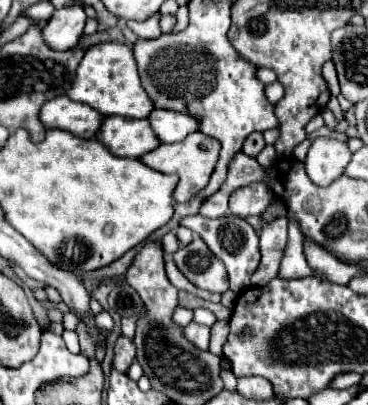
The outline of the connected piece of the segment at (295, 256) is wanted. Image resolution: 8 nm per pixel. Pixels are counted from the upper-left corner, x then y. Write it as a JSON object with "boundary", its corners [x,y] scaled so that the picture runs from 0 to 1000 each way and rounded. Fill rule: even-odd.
{"boundary":[[[785,538],[785,598],[780,598],[780,617],[764,647],[764,667],[758,667],[764,686],[834,686],[851,681],[861,691],[883,691],[894,696],[894,686],[861,667],[851,667],[823,627],[823,573],[818,558],[807,553],[807,543]]]}

